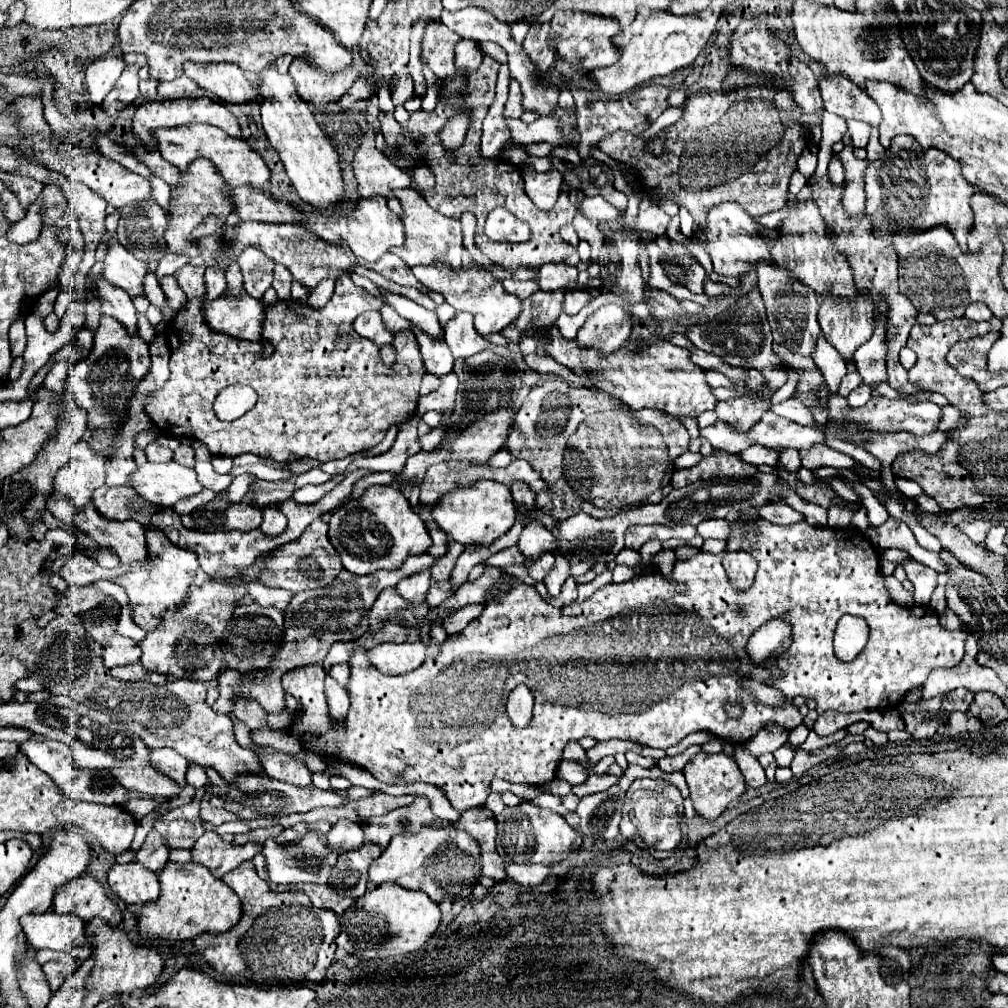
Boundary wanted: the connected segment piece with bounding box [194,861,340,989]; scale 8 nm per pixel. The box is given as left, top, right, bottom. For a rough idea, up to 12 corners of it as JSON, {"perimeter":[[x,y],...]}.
{"perimeter":[[252,861],[222,881],[242,917],[194,947],[224,977],[318,983],[340,921],[270,891]]}

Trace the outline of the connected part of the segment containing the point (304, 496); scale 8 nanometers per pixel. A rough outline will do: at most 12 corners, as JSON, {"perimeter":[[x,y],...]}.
{"perimeter":[[342,477],[324,485],[306,485],[294,491],[296,503],[316,503],[324,493],[332,491]]}

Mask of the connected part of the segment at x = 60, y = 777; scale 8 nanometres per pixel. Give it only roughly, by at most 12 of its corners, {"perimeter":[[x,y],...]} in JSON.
{"perimeter":[[60,741],[20,749],[70,799],[124,807],[128,789],[108,771],[82,771]]}

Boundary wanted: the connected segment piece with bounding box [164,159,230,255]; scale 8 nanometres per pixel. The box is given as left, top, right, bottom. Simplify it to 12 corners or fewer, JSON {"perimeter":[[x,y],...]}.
{"perimeter":[[208,159],[180,173],[166,207],[170,253],[196,251],[194,227],[228,217],[224,179]]}

